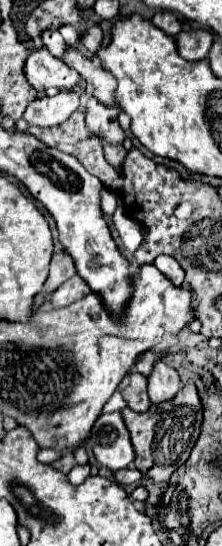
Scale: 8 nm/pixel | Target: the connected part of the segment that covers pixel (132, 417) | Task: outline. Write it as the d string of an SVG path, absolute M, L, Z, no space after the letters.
M188 381L172 399L152 405L150 409L164 409L164 411L134 413L132 409L124 407L122 419L130 431L132 445L136 451L136 459L134 459L136 469L140 469L152 481L160 483L160 481L168 481L170 475L190 457L190 451L198 441L198 433L202 425L202 403L198 397L198 389L194 387L192 381Z

